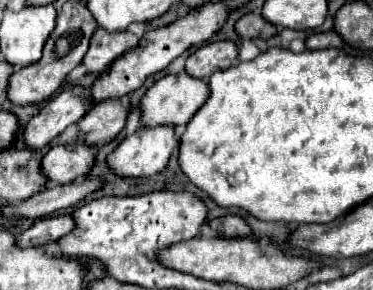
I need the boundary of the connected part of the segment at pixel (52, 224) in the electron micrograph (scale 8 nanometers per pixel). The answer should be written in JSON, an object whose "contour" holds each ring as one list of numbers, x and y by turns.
{"contour":[[60,214,60,216,52,216,52,218,44,218,38,220,32,228,28,228,22,236,20,236,20,246,28,248,28,246,44,246,50,242,56,242,58,238,66,236,68,232,74,230,74,218,70,214]]}

